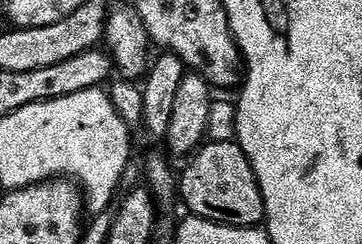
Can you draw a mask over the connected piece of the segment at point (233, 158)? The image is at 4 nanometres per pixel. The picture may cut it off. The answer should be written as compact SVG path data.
M235 141L226 143L205 142L187 160L187 163L188 168L185 169L184 175L182 171L178 179L178 195L182 203L189 207L187 210L191 214L200 219L208 219L212 223L220 223L223 227L260 227L265 222L264 198L260 192L254 169L248 158L244 156L244 151L239 143Z

